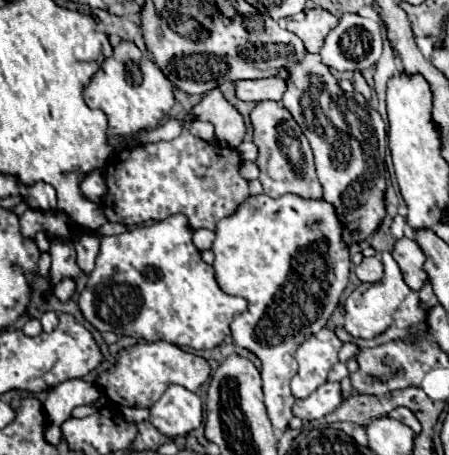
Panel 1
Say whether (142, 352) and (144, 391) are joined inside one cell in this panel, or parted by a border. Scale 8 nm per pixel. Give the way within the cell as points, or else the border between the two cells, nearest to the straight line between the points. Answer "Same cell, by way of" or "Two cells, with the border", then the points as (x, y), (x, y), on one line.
Same cell, by way of (144, 372)

